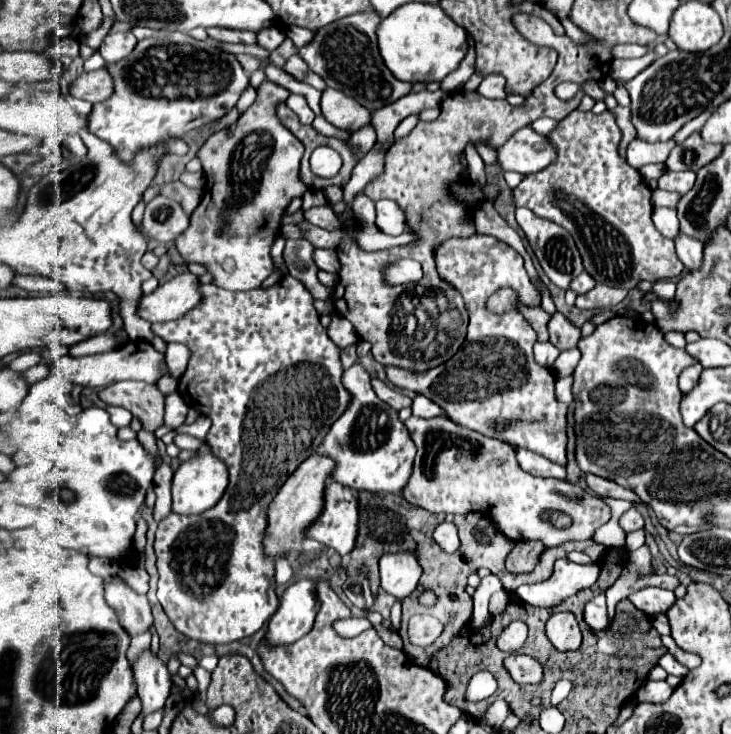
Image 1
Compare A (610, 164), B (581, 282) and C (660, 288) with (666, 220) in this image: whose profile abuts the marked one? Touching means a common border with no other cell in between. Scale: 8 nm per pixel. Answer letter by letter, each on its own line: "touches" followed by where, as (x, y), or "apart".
A: touches (658, 229)
B: apart
C: apart

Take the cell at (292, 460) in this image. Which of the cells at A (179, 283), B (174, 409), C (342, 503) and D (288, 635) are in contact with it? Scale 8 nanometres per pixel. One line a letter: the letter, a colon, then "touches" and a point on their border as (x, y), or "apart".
A: touches (186, 312)
B: touches (184, 399)
C: apart
D: touches (274, 612)

